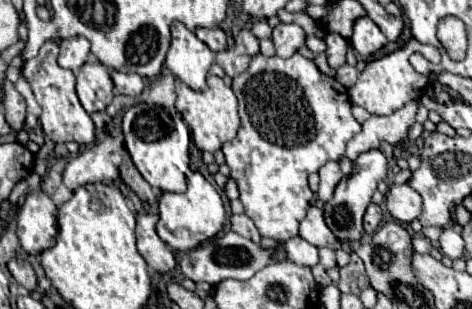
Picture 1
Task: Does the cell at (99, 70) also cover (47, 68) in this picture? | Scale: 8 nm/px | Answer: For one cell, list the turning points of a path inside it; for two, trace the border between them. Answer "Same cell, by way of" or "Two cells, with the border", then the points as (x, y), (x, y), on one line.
Two cells, with the border (75, 74), (77, 96), (81, 101), (81, 106), (83, 106), (83, 108), (91, 115)

